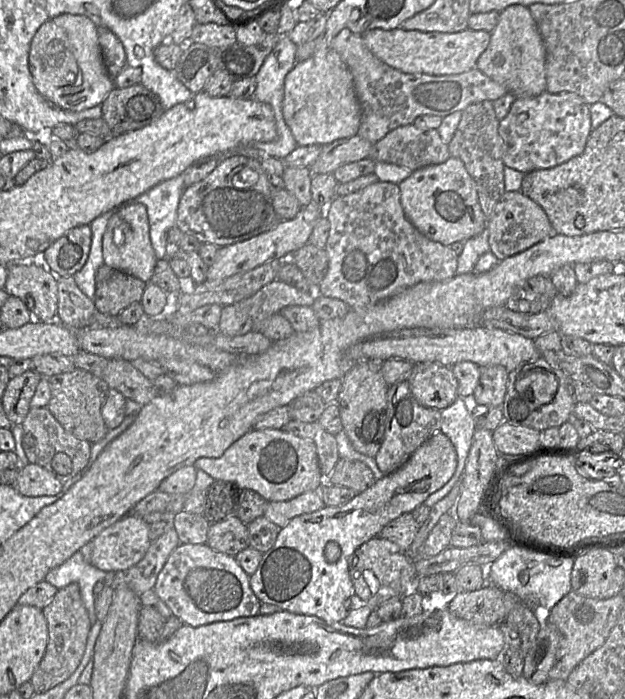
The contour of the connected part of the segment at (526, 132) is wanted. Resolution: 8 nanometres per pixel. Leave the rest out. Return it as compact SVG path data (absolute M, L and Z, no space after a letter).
M544 91L534 97L516 97L508 114L499 121L504 165L526 174L560 165L582 153L592 131L590 105L573 93Z

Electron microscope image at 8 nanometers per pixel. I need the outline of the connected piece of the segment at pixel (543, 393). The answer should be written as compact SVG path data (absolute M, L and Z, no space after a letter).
M531 369L520 373L516 388L521 394L525 394L533 404L546 405L553 400L556 394L557 381L552 373L547 376Z

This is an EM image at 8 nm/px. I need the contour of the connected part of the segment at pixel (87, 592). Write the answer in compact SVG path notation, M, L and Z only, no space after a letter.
M77 551L63 564L50 570L44 580L57 589L62 589L71 583L77 583L83 603L93 625L97 620L94 586L99 581L110 583L114 573L96 568L90 562L86 562L82 553Z

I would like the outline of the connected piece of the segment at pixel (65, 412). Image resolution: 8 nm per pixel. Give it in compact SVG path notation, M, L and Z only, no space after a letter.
M79 368L47 378L51 392L47 408L61 426L69 434L91 444L102 440L109 432L101 414L110 389L107 383L100 377Z

